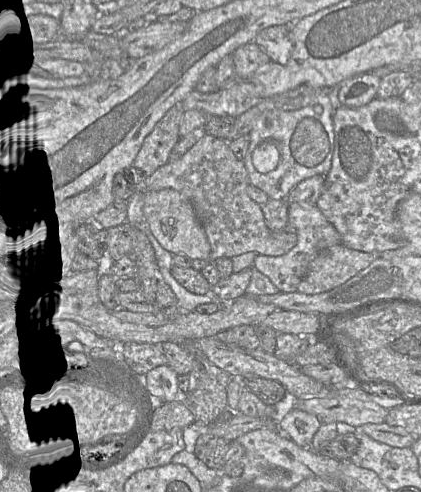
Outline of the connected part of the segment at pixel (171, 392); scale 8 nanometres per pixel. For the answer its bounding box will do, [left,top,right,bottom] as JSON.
[143,365,180,403]

